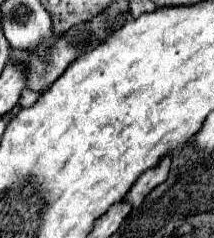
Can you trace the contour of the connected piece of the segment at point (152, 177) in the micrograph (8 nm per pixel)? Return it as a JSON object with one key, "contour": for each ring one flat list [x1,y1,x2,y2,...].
{"contour":[[164,155,154,169,148,169,146,173,142,173,142,177,138,177,138,181,124,199,130,201,132,207,138,207,142,203,142,197,146,197,150,189,158,187,168,177,168,171,170,171,170,155]]}

